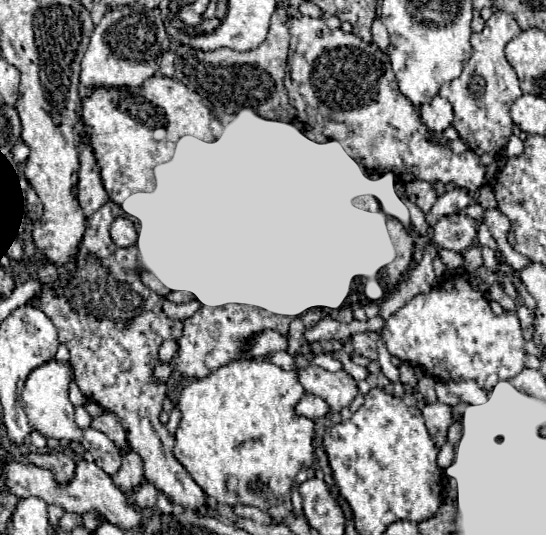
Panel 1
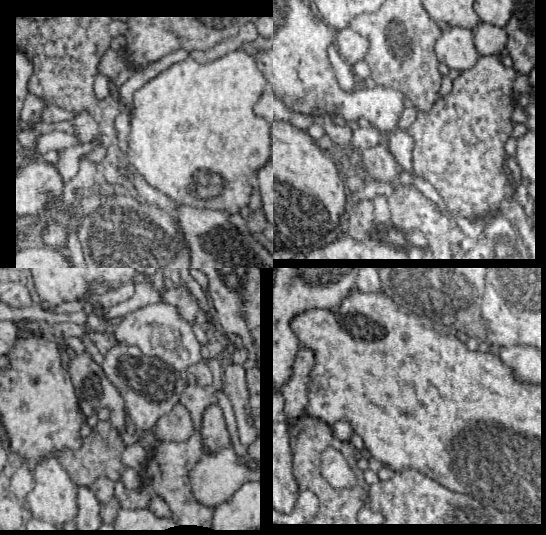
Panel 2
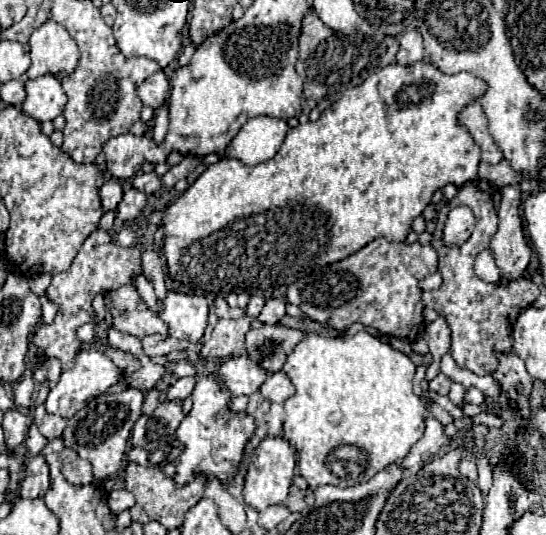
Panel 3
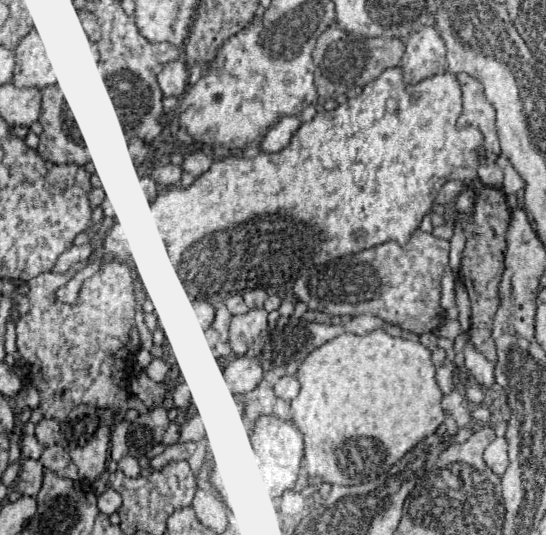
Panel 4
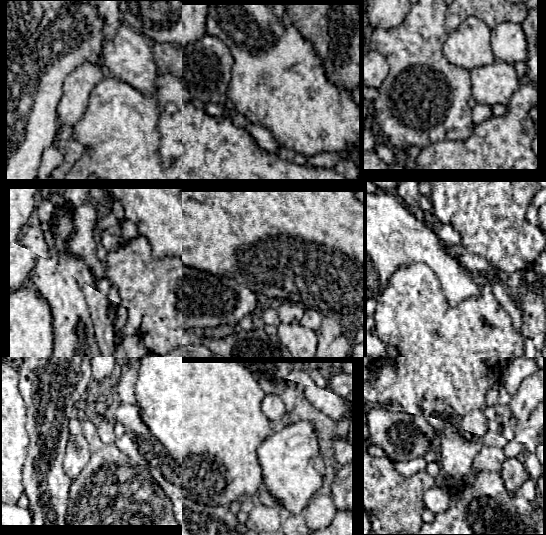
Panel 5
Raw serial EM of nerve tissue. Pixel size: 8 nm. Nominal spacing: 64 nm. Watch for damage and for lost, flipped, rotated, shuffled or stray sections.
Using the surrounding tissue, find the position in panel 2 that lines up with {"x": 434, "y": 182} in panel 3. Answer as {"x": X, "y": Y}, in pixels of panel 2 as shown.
{"x": 355, "y": 419}

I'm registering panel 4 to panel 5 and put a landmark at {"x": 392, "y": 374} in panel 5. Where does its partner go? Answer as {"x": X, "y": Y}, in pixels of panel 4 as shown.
{"x": 126, "y": 385}

